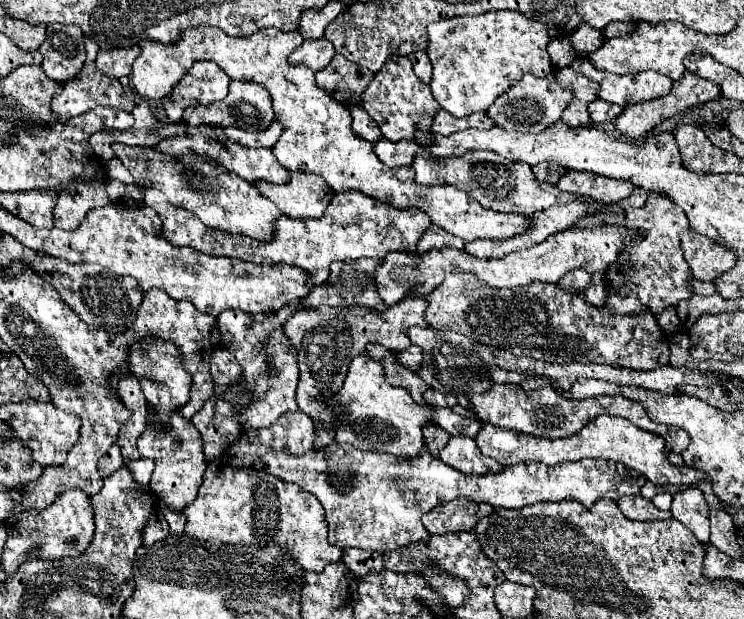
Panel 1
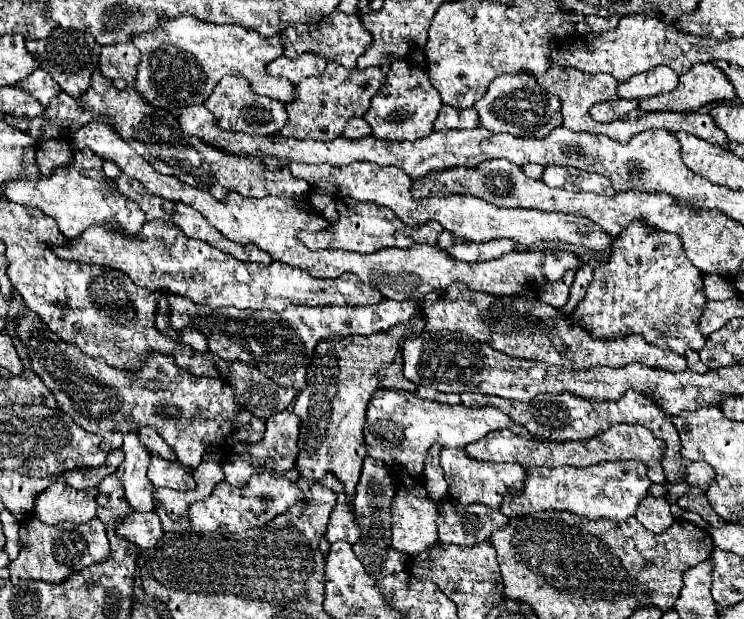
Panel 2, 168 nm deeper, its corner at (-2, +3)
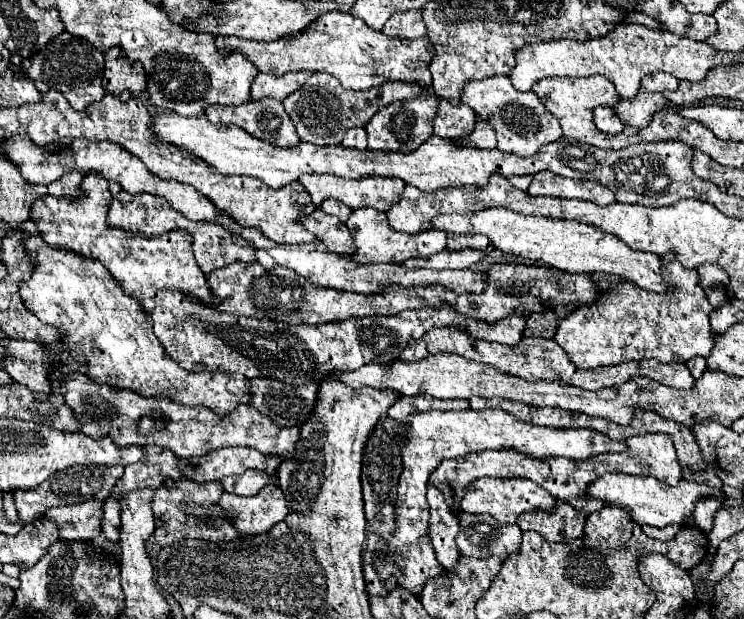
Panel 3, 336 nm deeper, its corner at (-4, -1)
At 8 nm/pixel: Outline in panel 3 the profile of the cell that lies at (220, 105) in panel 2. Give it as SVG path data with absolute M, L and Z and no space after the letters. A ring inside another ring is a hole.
M254 100L254 102L246 102L246 104L240 104L240 106L222 106L222 104L210 104L206 108L206 116L212 124L236 124L240 128L244 128L246 132L250 132L252 136L260 138L260 140L266 140L270 144L276 144L276 146L296 146L300 140L296 136L296 128L290 120L290 116L284 112L284 106L280 100Z

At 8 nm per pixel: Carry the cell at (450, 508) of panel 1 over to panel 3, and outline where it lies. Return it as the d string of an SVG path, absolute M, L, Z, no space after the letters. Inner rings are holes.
M494 520L478 522L476 526L462 526L456 536L456 546L462 556L490 558L500 556L506 560L518 552L522 530L516 524L502 524Z

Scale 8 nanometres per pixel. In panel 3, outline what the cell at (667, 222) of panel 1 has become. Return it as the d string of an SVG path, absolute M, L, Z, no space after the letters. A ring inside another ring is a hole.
M660 256L662 260L662 280L668 284L664 294L654 294L650 290L636 288L628 280L612 282L606 292L602 292L602 300L594 304L594 308L576 308L564 320L560 320L554 340L568 352L572 362L580 368L598 368L620 364L628 360L644 360L644 358L658 358L662 362L680 362L686 364L694 356L708 356L714 344L714 336L708 324L708 314L712 312L710 302L706 300L704 288L698 284L698 272L682 268L676 256Z

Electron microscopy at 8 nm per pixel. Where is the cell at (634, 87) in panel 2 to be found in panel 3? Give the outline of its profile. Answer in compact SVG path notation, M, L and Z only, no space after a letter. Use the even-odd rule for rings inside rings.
M656 72L646 76L640 86L640 90L644 92L662 92L662 90L676 90L676 88L678 88L678 80L666 72Z

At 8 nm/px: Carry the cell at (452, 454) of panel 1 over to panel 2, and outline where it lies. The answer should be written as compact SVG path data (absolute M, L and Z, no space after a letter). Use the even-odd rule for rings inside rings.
M442 450L440 462L444 468L444 476L450 486L450 496L460 504L486 504L488 508L500 510L502 498L506 494L520 494L526 480L526 470L518 464L476 464L476 460L468 460L468 456L460 456L456 450Z

